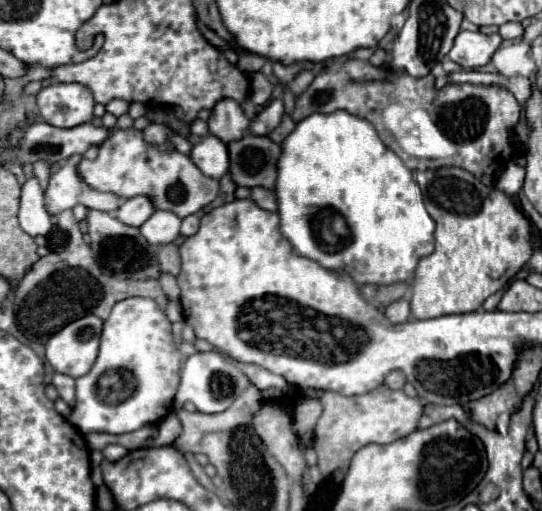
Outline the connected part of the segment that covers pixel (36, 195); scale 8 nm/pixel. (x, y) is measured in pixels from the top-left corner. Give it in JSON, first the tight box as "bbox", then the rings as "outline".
{"bbox":[19,179,51,237],"outline":[[[35,179],[25,181],[21,189],[21,205],[19,205],[19,225],[31,237],[47,235],[51,231],[51,217],[43,207],[43,189]]]}

